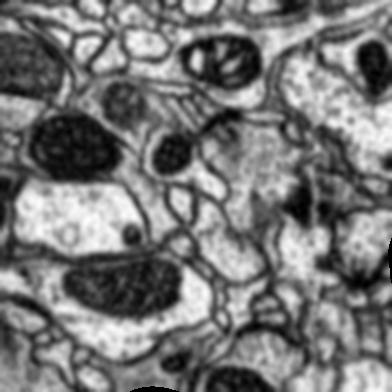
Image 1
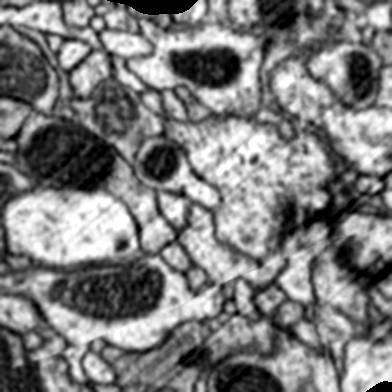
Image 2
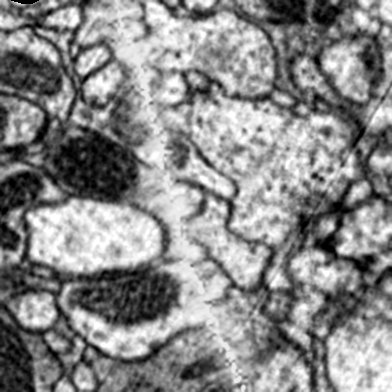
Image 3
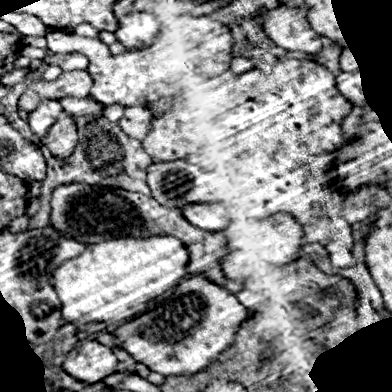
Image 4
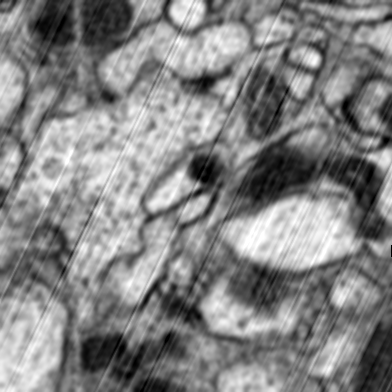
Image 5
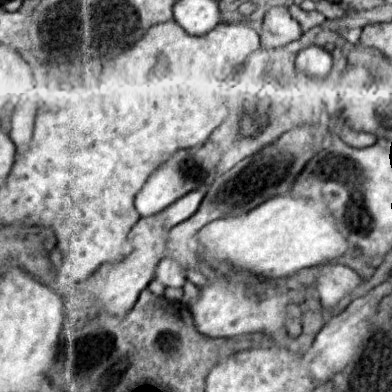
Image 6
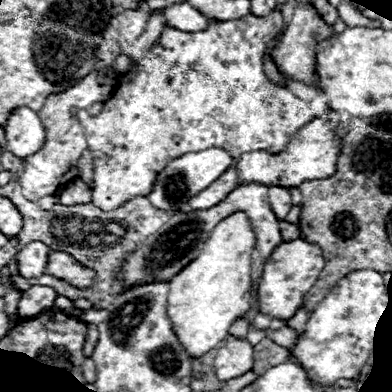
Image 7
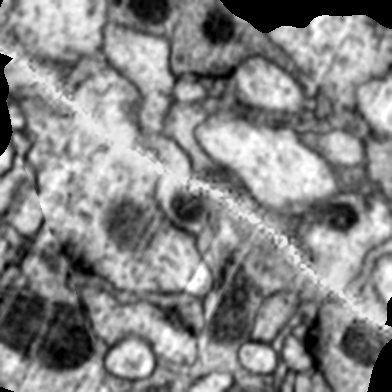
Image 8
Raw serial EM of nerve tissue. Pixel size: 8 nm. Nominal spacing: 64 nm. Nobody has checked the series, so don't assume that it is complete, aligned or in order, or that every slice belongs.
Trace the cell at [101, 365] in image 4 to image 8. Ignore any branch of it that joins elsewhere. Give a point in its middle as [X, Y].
[337, 149]

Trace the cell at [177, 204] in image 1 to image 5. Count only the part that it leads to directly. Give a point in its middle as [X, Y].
[189, 211]

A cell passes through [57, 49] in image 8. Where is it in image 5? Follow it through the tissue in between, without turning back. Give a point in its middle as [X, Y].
[14, 360]

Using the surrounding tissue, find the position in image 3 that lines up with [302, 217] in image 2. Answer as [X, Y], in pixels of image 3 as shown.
[311, 202]

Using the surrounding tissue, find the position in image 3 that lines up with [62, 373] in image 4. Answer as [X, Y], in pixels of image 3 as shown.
[8, 307]

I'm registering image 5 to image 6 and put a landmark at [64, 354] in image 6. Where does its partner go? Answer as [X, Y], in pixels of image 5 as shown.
[72, 355]

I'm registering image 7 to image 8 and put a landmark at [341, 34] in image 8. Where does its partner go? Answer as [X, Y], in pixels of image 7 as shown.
[347, 349]

